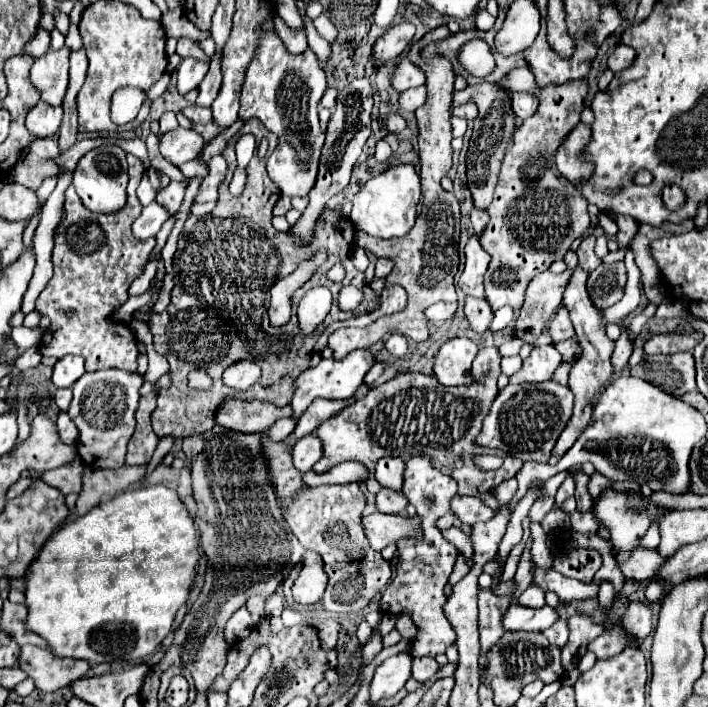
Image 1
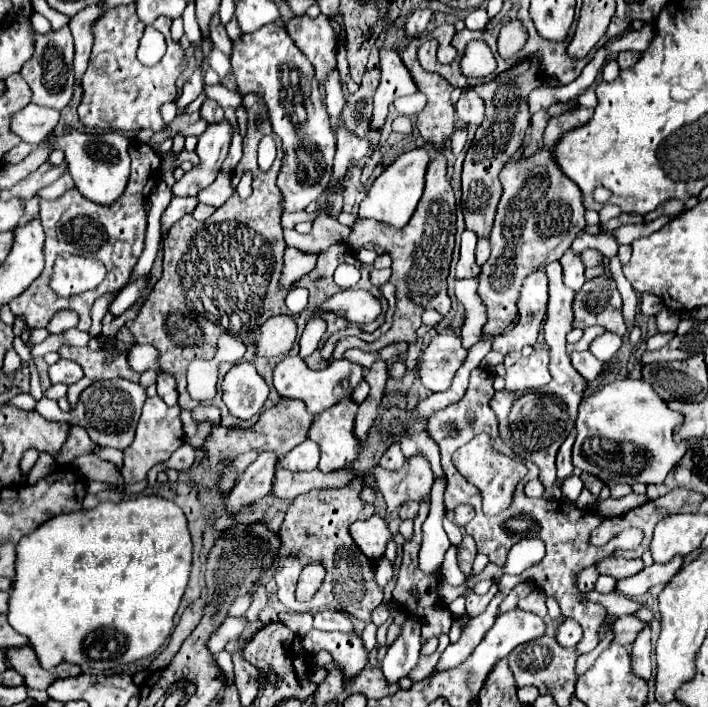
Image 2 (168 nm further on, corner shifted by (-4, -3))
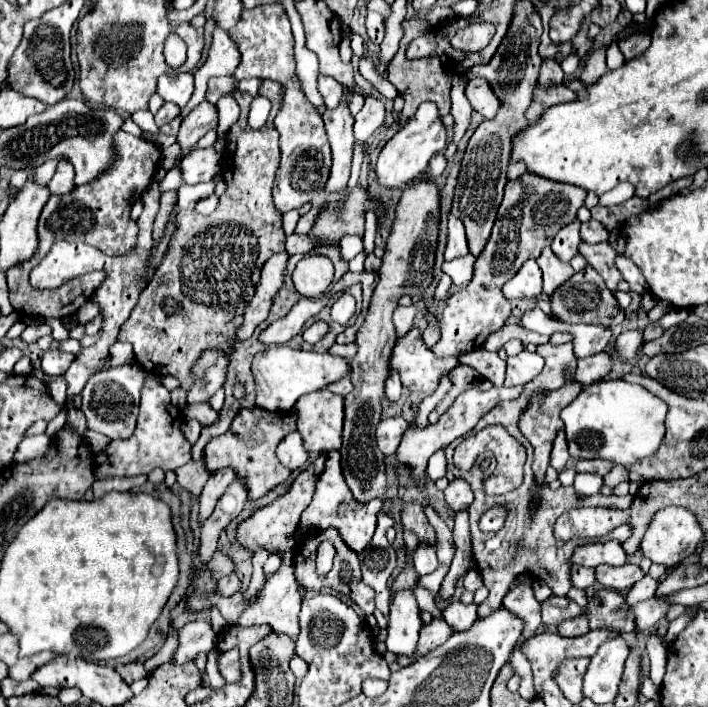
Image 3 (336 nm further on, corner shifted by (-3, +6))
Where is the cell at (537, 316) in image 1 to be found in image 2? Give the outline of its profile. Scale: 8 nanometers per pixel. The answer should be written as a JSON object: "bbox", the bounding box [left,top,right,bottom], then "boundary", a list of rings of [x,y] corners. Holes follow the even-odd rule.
{"bbox":[493,270,547,354],"boundary":[[[543,270],[531,272],[519,290],[519,322],[511,332],[493,338],[493,350],[509,354],[522,350],[523,346],[535,346],[539,336],[539,326],[547,310],[547,274]]]}

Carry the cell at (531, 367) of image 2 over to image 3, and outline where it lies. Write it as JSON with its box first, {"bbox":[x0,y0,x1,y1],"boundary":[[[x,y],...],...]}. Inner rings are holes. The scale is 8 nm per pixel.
{"bbox":[506,351,544,387],"boundary":[[[522,351],[516,357],[508,357],[508,369],[506,369],[506,387],[512,385],[526,385],[534,377],[538,377],[544,369],[544,359],[534,351]]]}

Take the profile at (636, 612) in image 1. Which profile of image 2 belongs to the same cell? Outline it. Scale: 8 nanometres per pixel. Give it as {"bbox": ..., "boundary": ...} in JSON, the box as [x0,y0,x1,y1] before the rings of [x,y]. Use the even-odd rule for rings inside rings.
{"bbox":[631,628,651,680],"boundary":[[[643,628],[631,650],[631,668],[641,680],[651,678],[651,628]]]}

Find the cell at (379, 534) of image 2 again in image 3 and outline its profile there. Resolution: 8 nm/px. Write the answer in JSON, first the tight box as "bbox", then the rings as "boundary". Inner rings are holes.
{"bbox":[300,453,382,553],"boundary":[[[334,453],[334,455],[328,455],[328,459],[326,459],[324,471],[316,483],[314,499],[302,513],[300,529],[304,529],[304,527],[306,529],[336,527],[340,531],[342,539],[346,541],[346,545],[350,545],[350,549],[354,549],[356,553],[362,553],[362,549],[368,545],[368,541],[372,539],[372,535],[376,531],[376,515],[380,509],[382,509],[380,499],[372,499],[364,507],[358,507],[358,503],[354,500],[352,492],[345,482],[342,465],[340,465],[340,455]]]}

